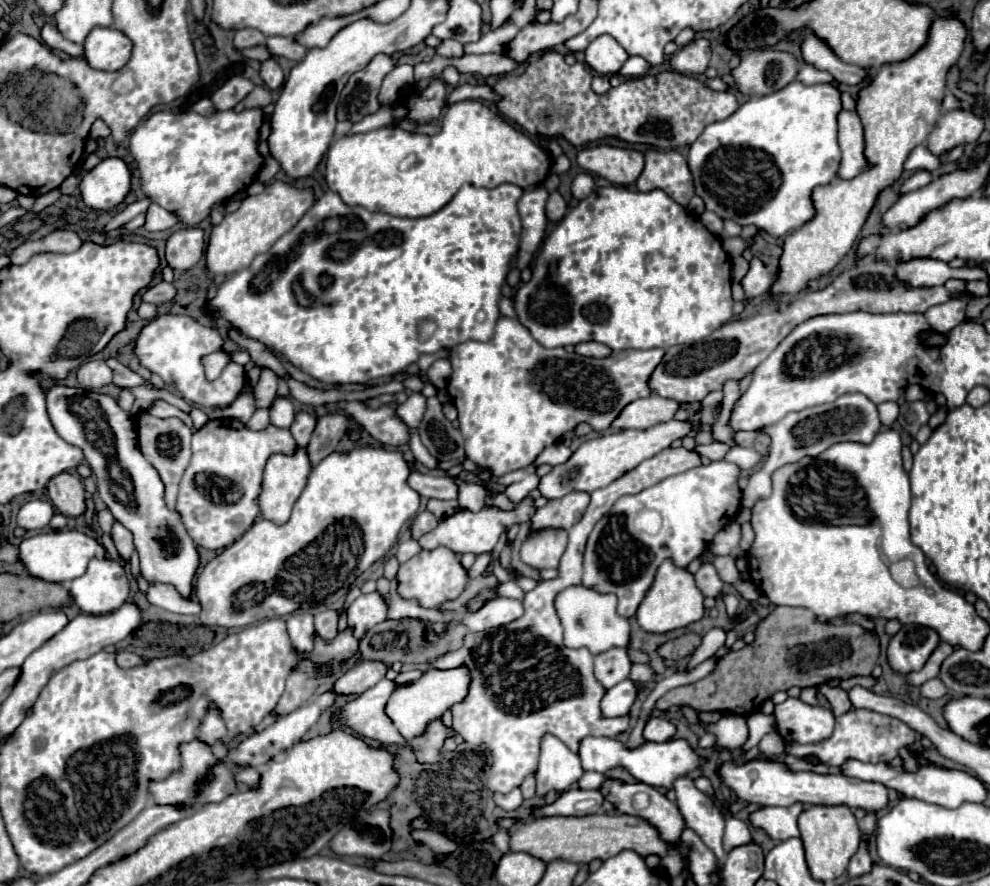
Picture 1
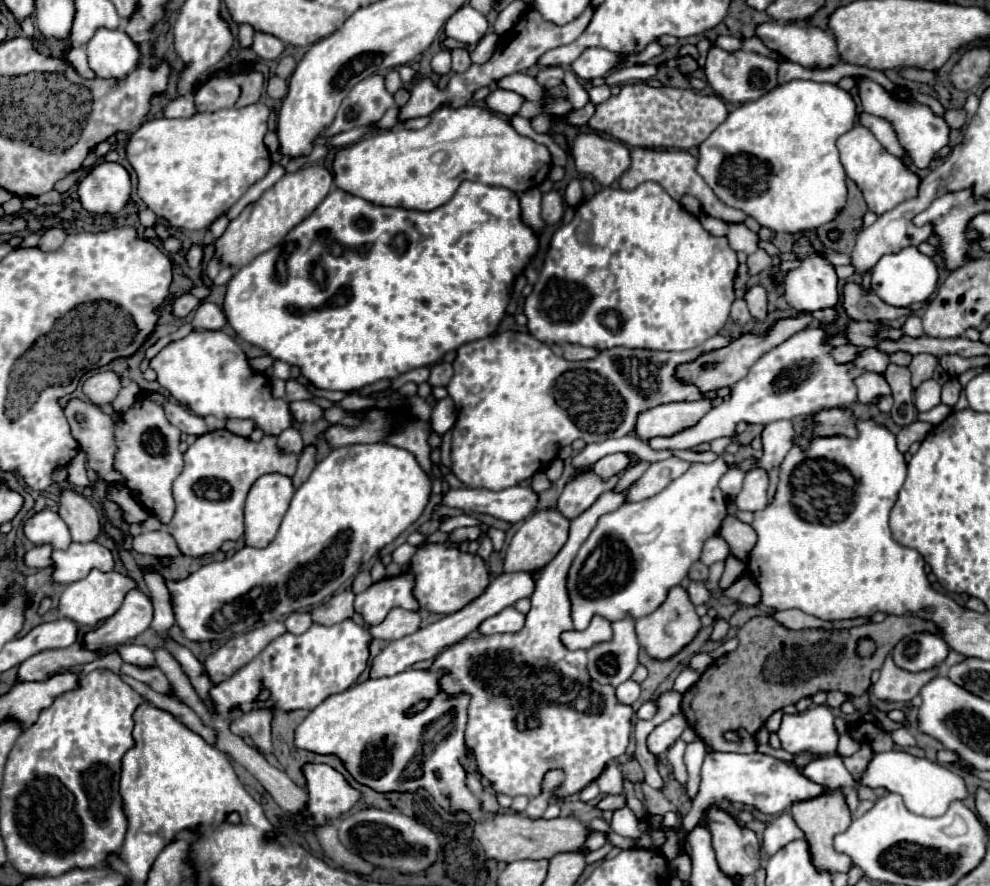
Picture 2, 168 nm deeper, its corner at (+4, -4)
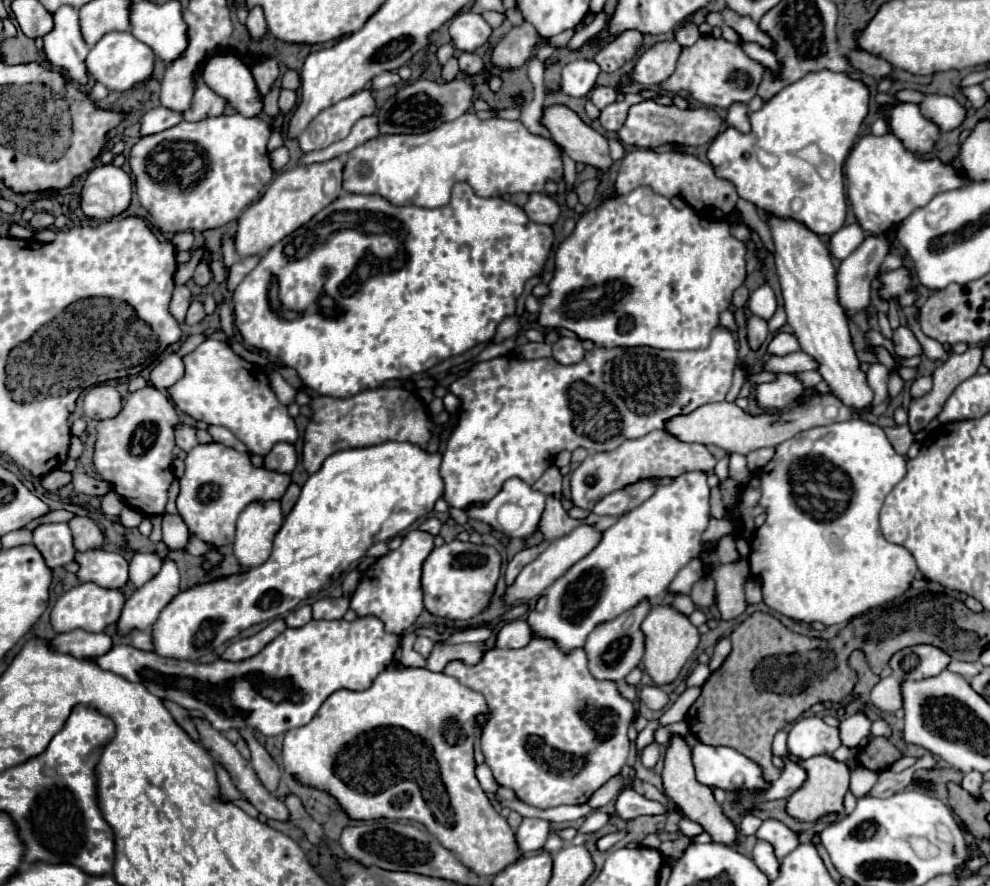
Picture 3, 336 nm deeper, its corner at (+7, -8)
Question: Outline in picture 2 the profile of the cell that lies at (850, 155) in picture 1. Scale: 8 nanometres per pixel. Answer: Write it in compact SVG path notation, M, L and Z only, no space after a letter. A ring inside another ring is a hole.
M856 125L852 131L842 135L838 139L838 149L840 149L840 161L846 169L846 175L860 187L860 191L866 199L868 211L882 215L882 213L894 209L896 205L918 195L920 177L916 173L912 173L900 157L888 153L866 127Z

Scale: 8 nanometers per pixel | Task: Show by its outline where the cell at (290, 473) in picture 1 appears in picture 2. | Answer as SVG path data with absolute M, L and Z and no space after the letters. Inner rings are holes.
M262 475L250 489L244 507L244 545L248 547L266 547L274 537L282 523L282 517L292 501L294 487L290 477L284 475Z

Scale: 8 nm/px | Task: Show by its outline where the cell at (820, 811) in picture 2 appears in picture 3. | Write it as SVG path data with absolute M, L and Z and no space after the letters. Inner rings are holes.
M817 755L805 761L799 761L801 767L807 769L807 781L797 789L789 799L787 799L787 813L795 817L797 821L807 821L815 823L821 817L833 815L833 813L843 813L843 797L849 789L849 769L845 763L839 763L831 759L829 755Z

